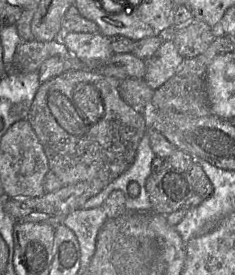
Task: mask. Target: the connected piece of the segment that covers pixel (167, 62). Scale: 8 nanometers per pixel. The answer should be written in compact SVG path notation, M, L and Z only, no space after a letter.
M165 39L157 51L144 60L146 71L143 79L155 91L176 73L184 59L174 42Z

